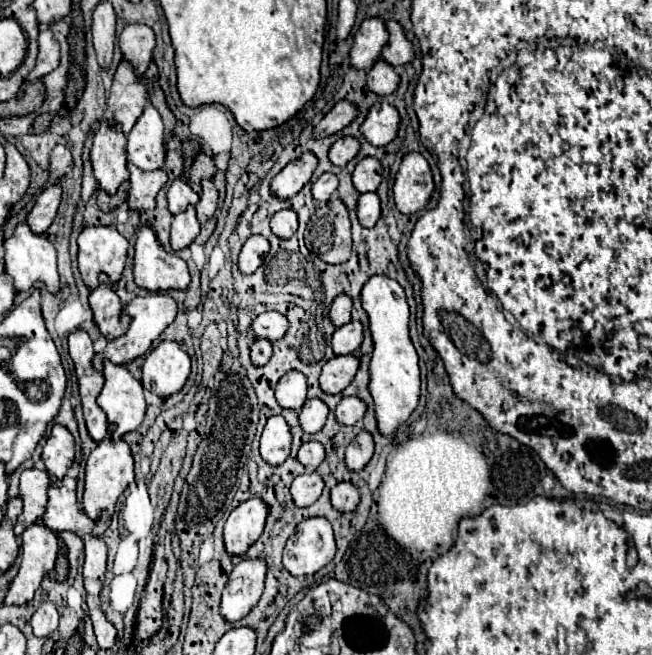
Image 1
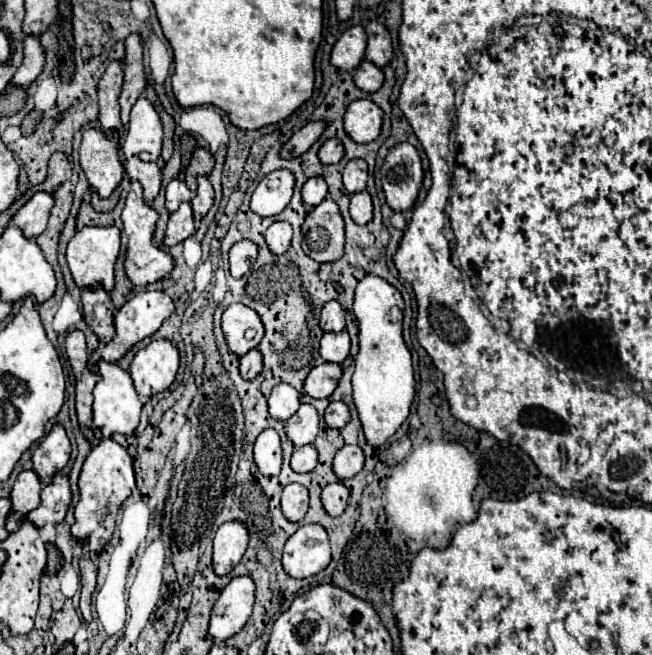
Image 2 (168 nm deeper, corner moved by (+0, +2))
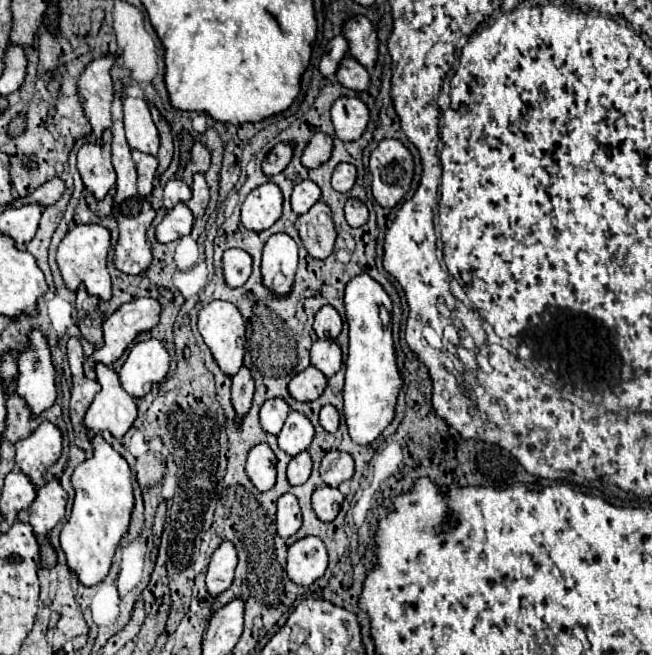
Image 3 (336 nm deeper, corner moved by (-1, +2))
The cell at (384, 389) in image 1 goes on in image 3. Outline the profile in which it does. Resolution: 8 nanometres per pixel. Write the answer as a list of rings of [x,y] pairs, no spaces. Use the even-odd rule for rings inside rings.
[[[367,273],[353,277],[345,285],[345,315],[347,315],[347,323],[349,323],[349,351],[347,351],[347,363],[345,363],[347,369],[345,369],[345,385],[343,385],[343,415],[345,415],[349,437],[359,445],[369,445],[371,441],[375,441],[381,435],[381,431],[393,421],[397,395],[403,385],[399,369],[395,365],[395,349],[393,349],[391,329],[385,329],[379,319],[379,309],[383,307],[383,303],[387,307],[391,307],[389,295]]]

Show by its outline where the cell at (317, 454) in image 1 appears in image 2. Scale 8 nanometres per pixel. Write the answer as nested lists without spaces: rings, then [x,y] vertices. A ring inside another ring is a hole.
[[[304,445],[294,449],[290,465],[296,473],[308,473],[316,467],[316,463],[318,463],[318,451],[314,445]]]

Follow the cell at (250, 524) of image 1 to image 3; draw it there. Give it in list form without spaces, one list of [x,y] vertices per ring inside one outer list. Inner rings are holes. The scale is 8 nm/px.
[[[223,541],[215,549],[215,553],[211,557],[211,563],[207,567],[205,589],[207,589],[211,599],[217,599],[231,585],[233,573],[235,573],[235,565],[237,565],[235,547],[229,541]]]

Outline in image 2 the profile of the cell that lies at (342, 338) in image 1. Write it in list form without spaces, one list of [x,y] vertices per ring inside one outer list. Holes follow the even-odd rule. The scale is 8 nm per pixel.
[[[348,331],[324,333],[320,341],[320,357],[330,363],[342,363],[350,353],[350,335]]]

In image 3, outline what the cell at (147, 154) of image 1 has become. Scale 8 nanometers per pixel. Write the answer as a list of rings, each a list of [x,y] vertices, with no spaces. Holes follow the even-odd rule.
[[[135,97],[123,99],[123,125],[131,149],[157,155],[159,133],[151,119],[149,105],[145,99],[135,99]]]

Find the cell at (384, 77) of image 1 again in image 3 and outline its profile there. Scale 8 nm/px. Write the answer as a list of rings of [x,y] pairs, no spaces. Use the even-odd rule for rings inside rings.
[[[343,57],[335,73],[337,81],[353,91],[365,91],[369,87],[369,73],[353,57]]]

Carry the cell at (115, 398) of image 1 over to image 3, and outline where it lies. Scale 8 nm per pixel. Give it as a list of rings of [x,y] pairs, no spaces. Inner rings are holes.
[[[95,365],[101,391],[93,399],[83,417],[83,425],[93,431],[109,431],[115,439],[121,439],[137,417],[135,399],[123,391],[117,373],[103,365]]]

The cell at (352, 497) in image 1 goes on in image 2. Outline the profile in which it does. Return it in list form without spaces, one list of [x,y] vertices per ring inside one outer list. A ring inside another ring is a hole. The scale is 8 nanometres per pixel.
[[[336,481],[336,483],[330,483],[322,489],[322,503],[324,503],[324,509],[328,511],[328,515],[332,517],[338,517],[344,513],[344,509],[348,507],[348,489],[342,481]]]

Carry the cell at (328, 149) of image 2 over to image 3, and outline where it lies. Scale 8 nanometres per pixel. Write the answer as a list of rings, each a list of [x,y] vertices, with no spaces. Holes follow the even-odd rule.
[[[317,133],[301,153],[301,163],[309,169],[315,169],[331,157],[331,149],[333,149],[333,139],[325,133]]]

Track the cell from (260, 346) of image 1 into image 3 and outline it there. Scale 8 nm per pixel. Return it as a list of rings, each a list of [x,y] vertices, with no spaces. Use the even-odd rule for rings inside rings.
[[[241,367],[231,379],[231,403],[235,409],[235,427],[241,425],[241,419],[247,415],[253,401],[253,377],[247,367]]]

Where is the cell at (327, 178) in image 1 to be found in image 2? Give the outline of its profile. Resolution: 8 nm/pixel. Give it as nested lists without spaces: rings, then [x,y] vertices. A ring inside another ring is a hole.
[[[312,177],[306,181],[306,185],[302,187],[302,201],[304,205],[312,205],[316,207],[316,203],[322,203],[328,195],[328,183],[320,177]]]

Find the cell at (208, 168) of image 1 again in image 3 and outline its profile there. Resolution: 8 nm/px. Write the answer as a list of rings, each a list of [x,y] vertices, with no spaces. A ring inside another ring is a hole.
[[[197,141],[197,143],[193,145],[193,149],[191,149],[191,161],[187,163],[187,167],[185,167],[185,171],[183,171],[183,181],[185,181],[187,185],[191,185],[195,173],[205,173],[205,171],[207,171],[209,159],[211,159],[209,149],[207,149],[201,141]]]

